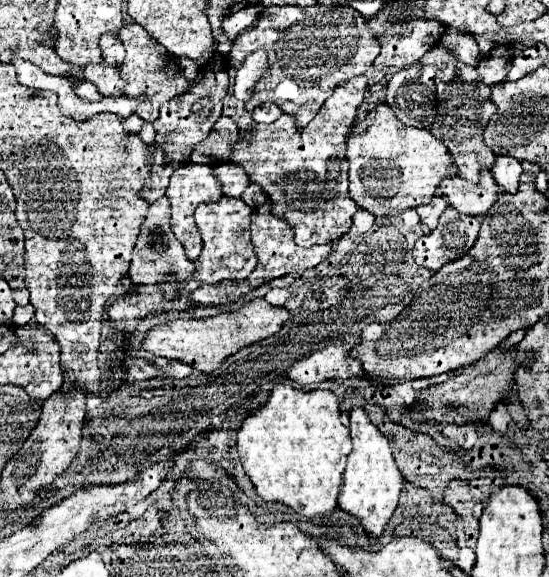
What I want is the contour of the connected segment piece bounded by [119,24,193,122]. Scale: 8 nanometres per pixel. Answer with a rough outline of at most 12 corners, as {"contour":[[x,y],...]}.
{"contour":[[139,24],[119,30],[123,96],[145,122],[193,82]]}

